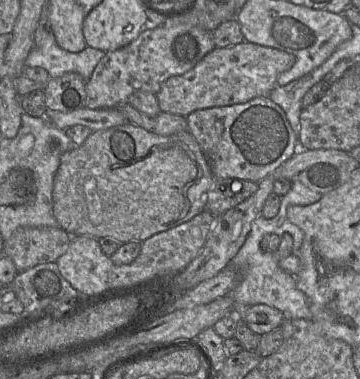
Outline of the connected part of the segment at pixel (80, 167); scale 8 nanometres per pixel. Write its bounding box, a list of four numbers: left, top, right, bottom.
[53,123,216,243]

